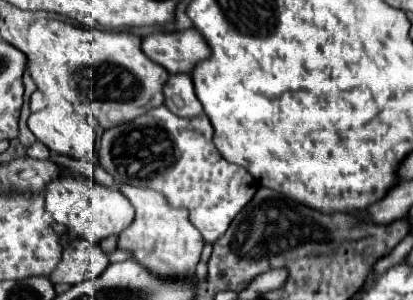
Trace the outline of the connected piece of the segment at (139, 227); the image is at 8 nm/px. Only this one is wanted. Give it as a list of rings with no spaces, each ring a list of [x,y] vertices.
[[[121,185],[121,193],[135,207],[135,221],[119,235],[117,247],[131,251],[131,257],[137,263],[143,263],[143,267],[151,267],[151,271],[163,275],[163,279],[177,279],[179,275],[195,277],[195,267],[203,249],[203,237],[187,219],[187,211],[169,207],[165,197],[151,189]]]

